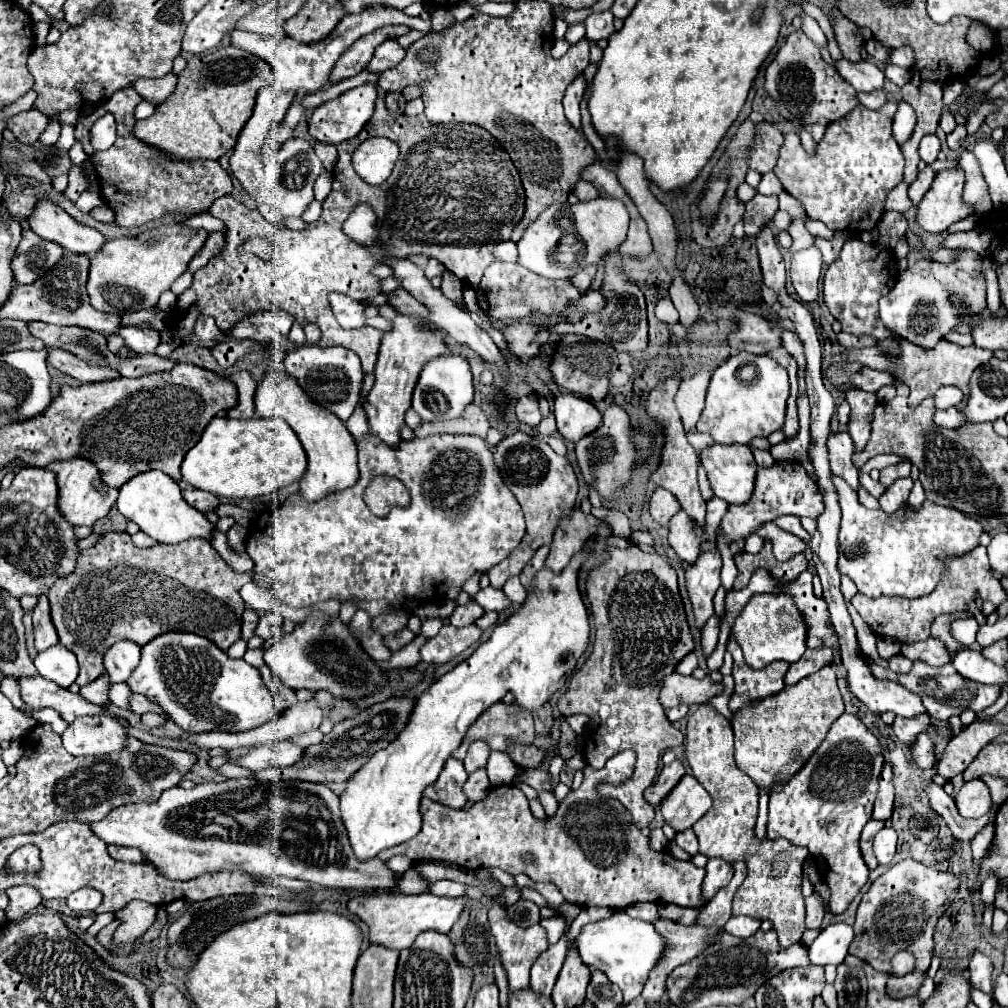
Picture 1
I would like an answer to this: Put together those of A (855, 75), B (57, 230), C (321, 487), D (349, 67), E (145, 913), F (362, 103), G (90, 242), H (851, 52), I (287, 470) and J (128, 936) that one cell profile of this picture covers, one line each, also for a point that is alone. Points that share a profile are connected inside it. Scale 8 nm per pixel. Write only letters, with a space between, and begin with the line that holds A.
A
B G
C
D
E J
F
H
I

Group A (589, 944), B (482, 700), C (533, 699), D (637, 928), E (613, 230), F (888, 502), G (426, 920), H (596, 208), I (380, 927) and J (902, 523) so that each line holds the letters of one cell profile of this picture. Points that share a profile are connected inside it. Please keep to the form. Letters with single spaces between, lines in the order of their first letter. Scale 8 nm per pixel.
A D
B C
E H
F
G I
J

